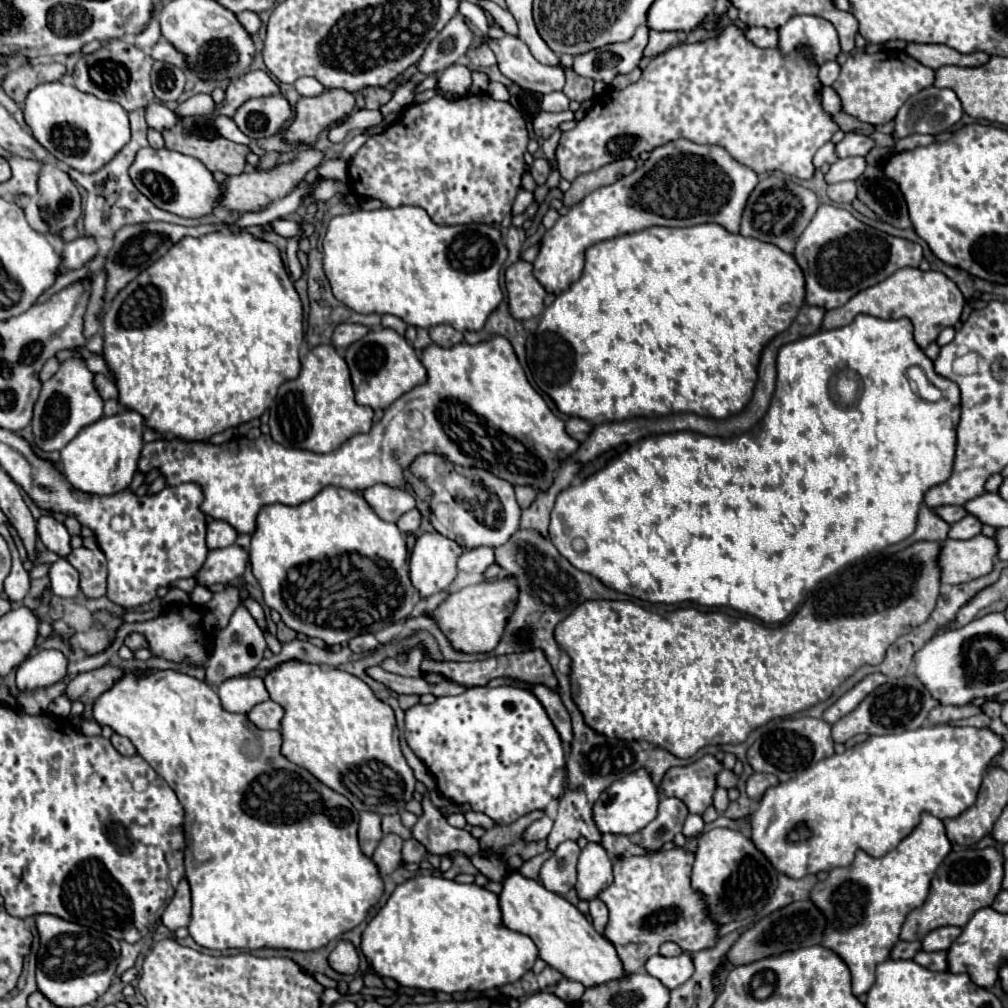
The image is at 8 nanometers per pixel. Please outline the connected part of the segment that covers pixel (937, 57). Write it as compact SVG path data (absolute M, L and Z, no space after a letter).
M908 44L904 52L910 58L916 58L916 62L928 66L928 68L940 68L940 66L982 66L988 62L988 54L976 52L976 54L960 54L944 44Z

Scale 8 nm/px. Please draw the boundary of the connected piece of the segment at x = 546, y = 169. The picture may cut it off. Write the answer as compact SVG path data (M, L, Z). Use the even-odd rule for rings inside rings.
M536 158L536 160L532 162L532 166L530 166L530 172L532 172L532 176L534 176L534 180L536 180L538 184L544 184L544 180L546 180L548 174L550 174L550 162L548 162L546 158Z

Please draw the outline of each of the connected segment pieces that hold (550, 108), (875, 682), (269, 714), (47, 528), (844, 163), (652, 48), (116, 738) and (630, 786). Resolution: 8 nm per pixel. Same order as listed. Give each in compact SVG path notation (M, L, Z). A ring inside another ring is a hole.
M550 92L542 98L542 110L546 112L562 112L562 110L568 110L568 96L564 92Z
M880 672L868 674L868 676L866 676L864 680L860 680L852 690L848 690L844 696L840 696L840 698L824 712L822 718L824 718L826 722L834 724L834 722L840 720L844 714L852 712L876 686L882 686L886 680L888 680L888 678L886 678L884 674L880 674Z
M272 700L260 702L248 712L248 718L252 720L252 724L260 730L278 730L282 716L284 716L284 710Z
M44 514L38 520L38 536L42 544L60 556L66 556L70 552L70 534L62 522L58 522L52 514Z
M844 158L844 160L836 160L830 170L824 174L826 184L834 184L834 182L844 182L844 180L856 180L866 168L866 160L864 158Z
M650 30L650 42L644 50L644 56L648 58L654 58L658 54L662 54L664 50L672 48L672 46L678 46L686 42L686 32L678 30L678 32L660 32L660 30Z
M112 734L110 742L112 742L112 746L114 746L122 756L134 756L134 754L136 754L136 748L132 746L132 742L130 742L128 738L120 736L120 734Z
M638 770L628 774L622 780L616 780L612 786L608 786L600 798L596 800L592 808L592 816L596 822L596 828L600 834L624 834L632 836L638 830L642 830L648 822L652 822L658 814L658 790L650 780L650 774L646 770Z

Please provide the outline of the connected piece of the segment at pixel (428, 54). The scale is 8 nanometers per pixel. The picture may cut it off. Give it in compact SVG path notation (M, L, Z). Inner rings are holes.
M454 16L446 24L446 28L428 44L424 56L418 62L420 72L434 74L456 64L460 58L466 56L472 40L474 34L466 24L464 16Z

